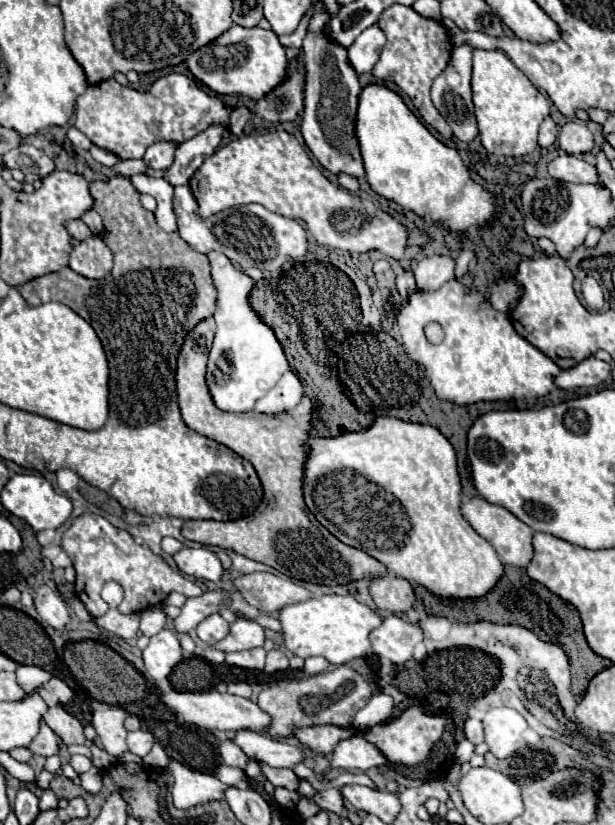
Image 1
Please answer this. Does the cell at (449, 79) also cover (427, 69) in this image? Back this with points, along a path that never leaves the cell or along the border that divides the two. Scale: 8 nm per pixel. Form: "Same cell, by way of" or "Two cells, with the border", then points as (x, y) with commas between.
Two cells, with the border (454, 46), (447, 68), (433, 81), (430, 92), (435, 109), (451, 127), (454, 139)

